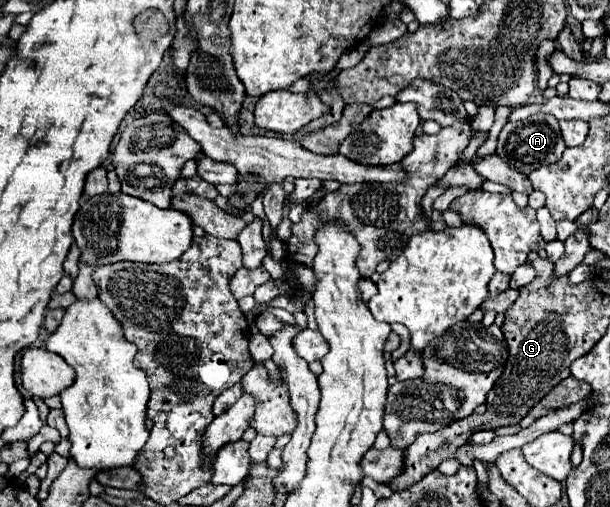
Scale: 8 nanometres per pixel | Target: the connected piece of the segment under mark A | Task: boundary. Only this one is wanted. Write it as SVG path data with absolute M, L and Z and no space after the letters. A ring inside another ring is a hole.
M537 113L529 119L525 119L515 131L513 131L513 123L507 123L503 127L503 131L499 133L497 155L501 159L505 159L513 169L517 169L525 175L531 173L533 169L539 169L541 165L555 163L563 155L563 151L565 151L565 143L559 133L559 121L547 113Z

